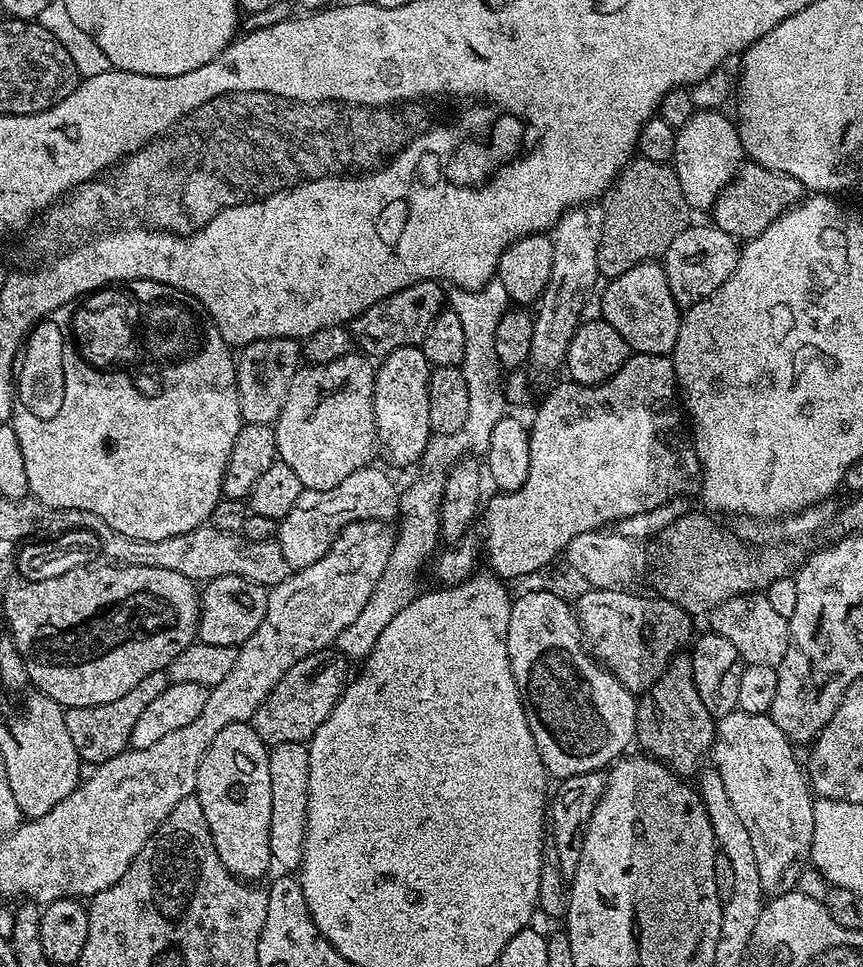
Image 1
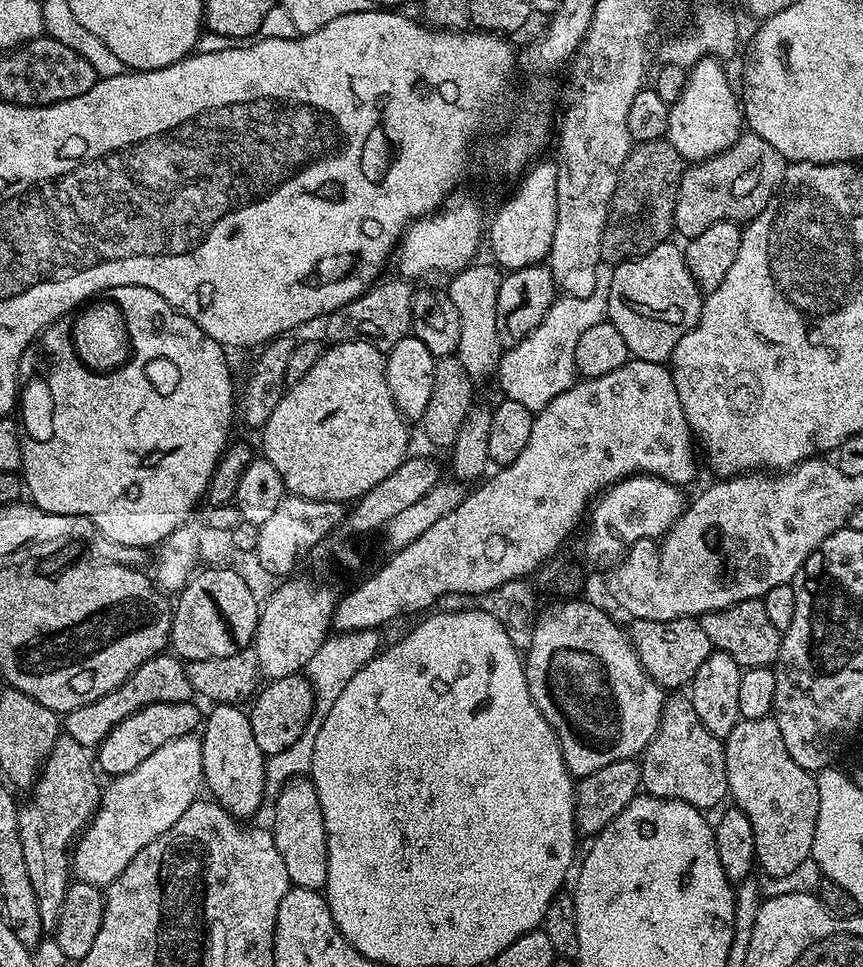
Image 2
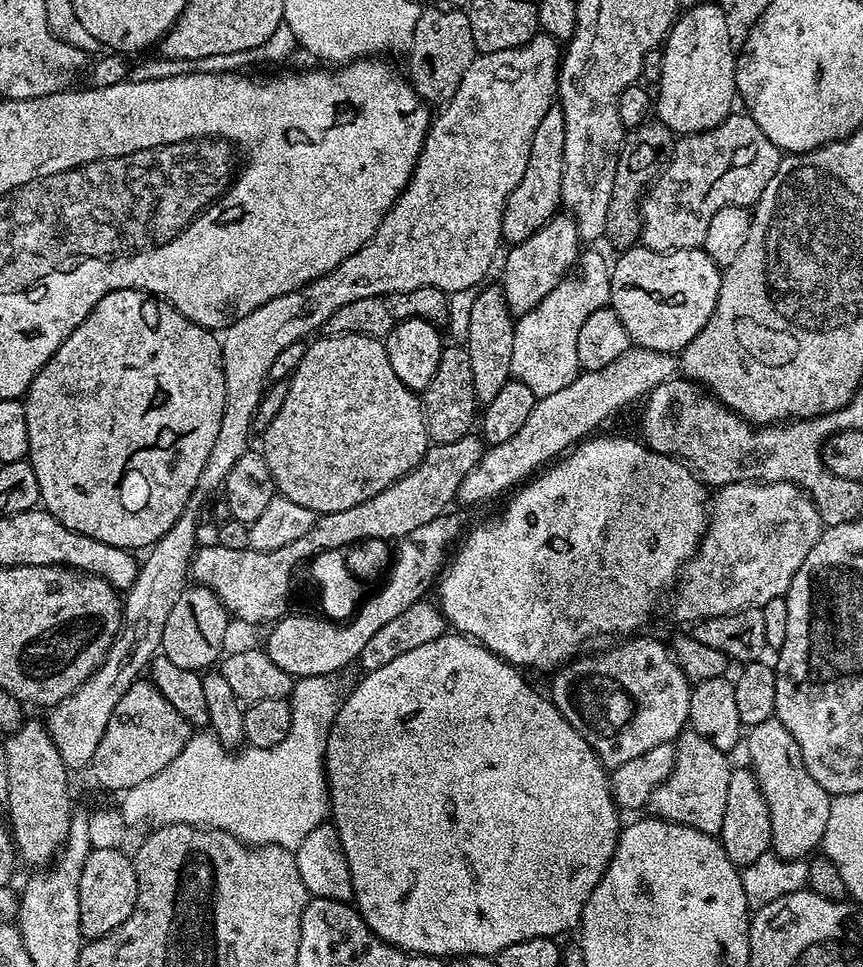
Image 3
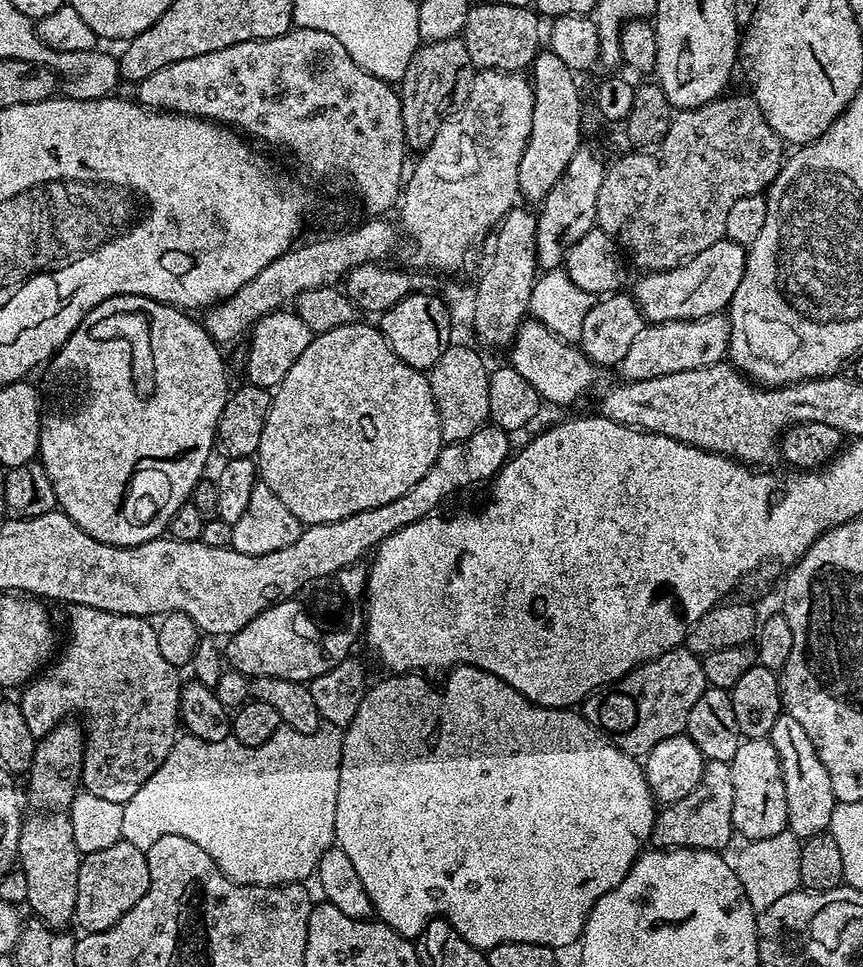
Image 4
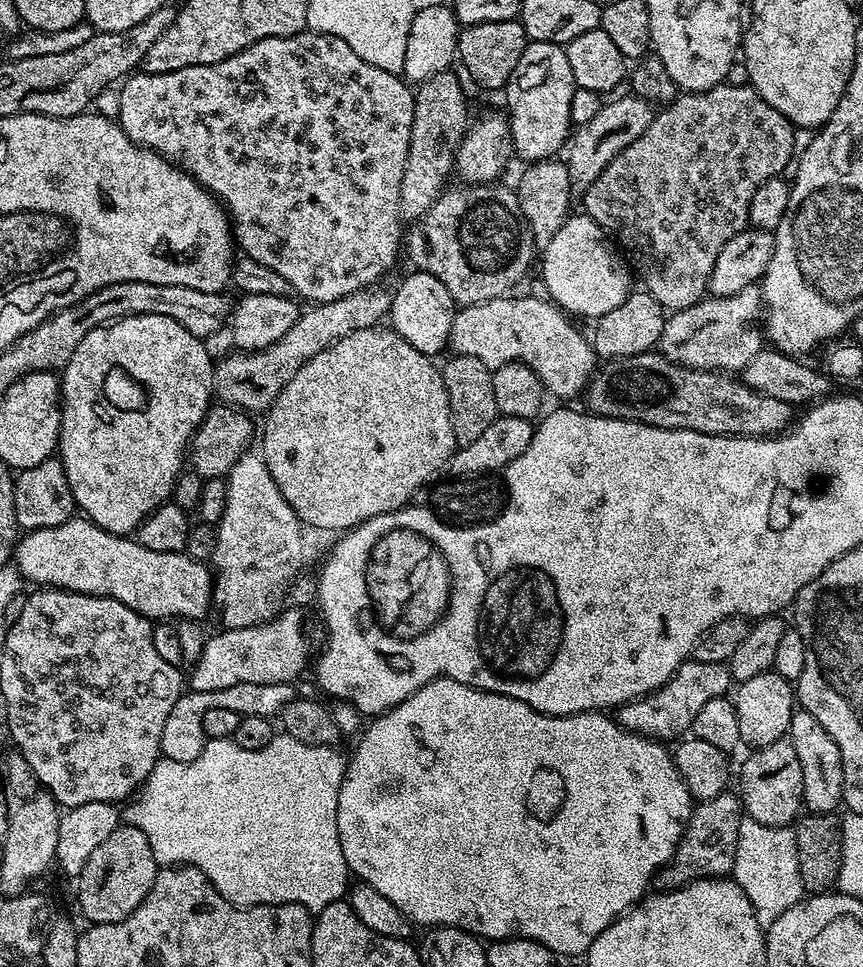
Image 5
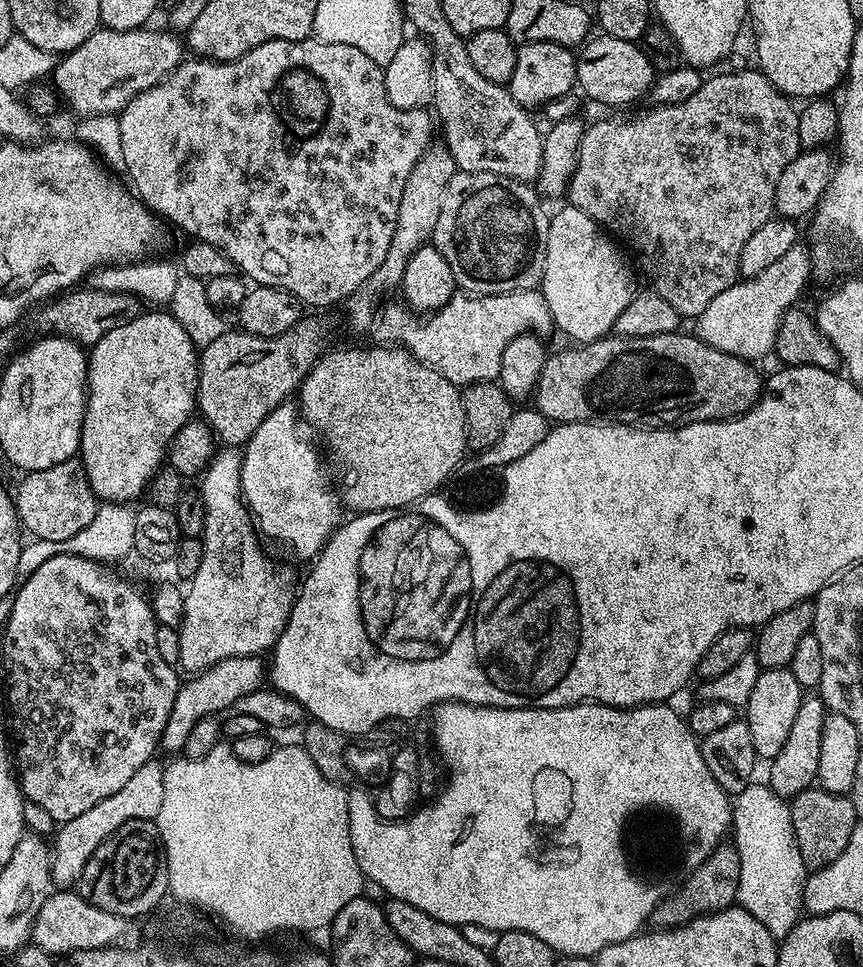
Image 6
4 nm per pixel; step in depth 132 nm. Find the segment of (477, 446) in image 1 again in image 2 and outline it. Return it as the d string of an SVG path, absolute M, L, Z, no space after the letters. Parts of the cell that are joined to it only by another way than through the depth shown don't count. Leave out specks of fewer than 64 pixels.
M473 262L461 272L455 273L446 285L447 294L459 313L462 334L459 335L456 357L466 366L474 378L491 377L500 365L502 349L498 342L498 286L502 272L495 263Z

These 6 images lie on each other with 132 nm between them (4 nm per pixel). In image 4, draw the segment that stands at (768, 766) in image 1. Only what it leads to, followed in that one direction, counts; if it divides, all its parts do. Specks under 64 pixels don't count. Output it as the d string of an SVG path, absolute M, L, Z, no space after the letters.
M787 714L780 715L778 722L774 722L770 739L774 750L777 751L782 780L785 782L788 803L787 831L793 832L801 841L806 841L820 832L828 832L830 818L838 801L834 794L834 786L830 786L830 774L826 774L826 766L822 766L818 750L814 750L814 742L810 742L801 724Z

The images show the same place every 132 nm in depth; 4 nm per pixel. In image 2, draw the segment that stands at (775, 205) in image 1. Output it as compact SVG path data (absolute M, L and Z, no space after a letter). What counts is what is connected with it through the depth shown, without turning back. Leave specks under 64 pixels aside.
M745 131L726 150L722 150L709 160L697 160L691 166L685 167L684 177L680 179L680 189L676 195L674 206L674 218L672 219L675 231L681 232L684 238L691 238L702 234L702 230L710 230L714 222L719 220L735 220L747 222L753 220L770 202L770 198L776 195L780 183L784 180L786 161L770 142L758 138L752 131Z

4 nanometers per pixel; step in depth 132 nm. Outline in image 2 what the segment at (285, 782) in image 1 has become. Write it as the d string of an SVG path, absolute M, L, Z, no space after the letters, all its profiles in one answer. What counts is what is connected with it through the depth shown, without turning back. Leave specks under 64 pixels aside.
M307 775L294 776L279 785L276 805L272 808L270 831L282 862L286 862L286 874L297 888L323 889L328 865L328 839L322 818L322 806L318 802L318 790Z

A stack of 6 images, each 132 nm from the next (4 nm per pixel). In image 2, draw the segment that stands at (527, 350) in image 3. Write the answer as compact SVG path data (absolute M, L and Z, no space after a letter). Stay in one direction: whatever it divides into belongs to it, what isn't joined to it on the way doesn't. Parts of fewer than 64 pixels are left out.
M601 262L596 267L596 279L587 294L564 294L555 300L542 322L518 346L507 349L500 357L494 380L500 383L503 399L519 402L532 413L540 412L558 394L577 383L578 373L574 362L574 350L578 338L590 330L590 326L605 323L610 298L612 268Z

